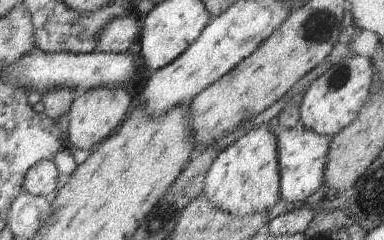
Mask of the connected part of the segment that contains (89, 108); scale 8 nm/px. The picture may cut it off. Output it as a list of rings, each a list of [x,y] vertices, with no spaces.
[[[104,86],[79,92],[67,112],[69,120],[66,145],[82,150],[93,150],[123,123],[132,102],[135,102],[131,97],[128,91],[120,86]]]

